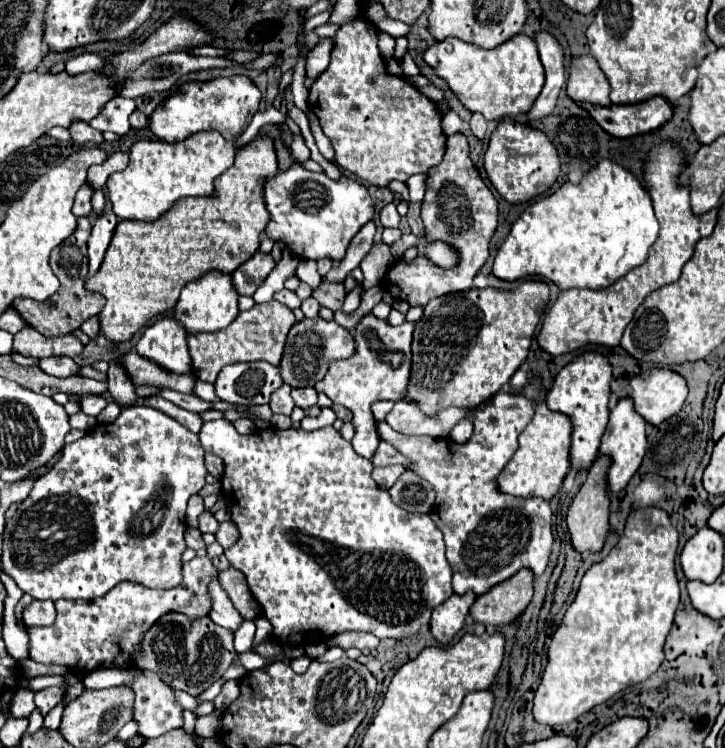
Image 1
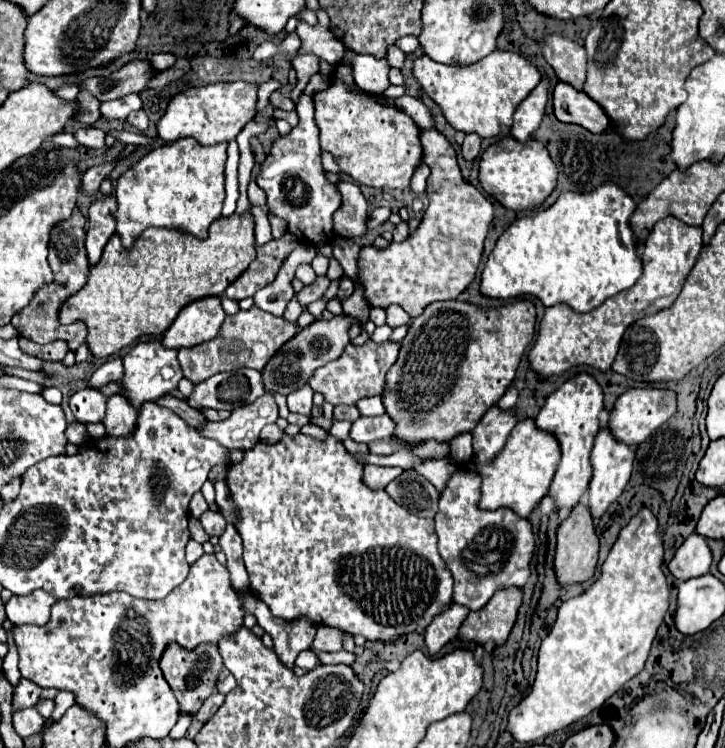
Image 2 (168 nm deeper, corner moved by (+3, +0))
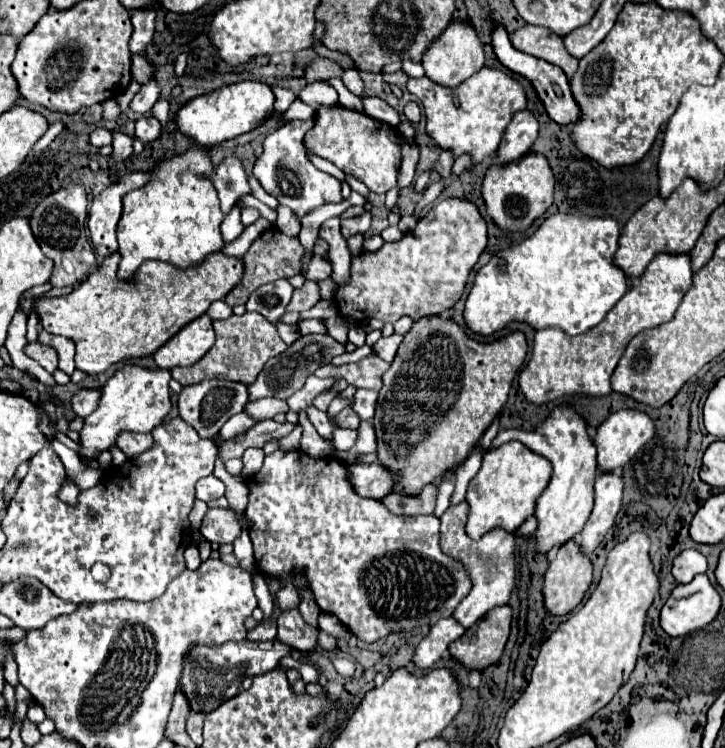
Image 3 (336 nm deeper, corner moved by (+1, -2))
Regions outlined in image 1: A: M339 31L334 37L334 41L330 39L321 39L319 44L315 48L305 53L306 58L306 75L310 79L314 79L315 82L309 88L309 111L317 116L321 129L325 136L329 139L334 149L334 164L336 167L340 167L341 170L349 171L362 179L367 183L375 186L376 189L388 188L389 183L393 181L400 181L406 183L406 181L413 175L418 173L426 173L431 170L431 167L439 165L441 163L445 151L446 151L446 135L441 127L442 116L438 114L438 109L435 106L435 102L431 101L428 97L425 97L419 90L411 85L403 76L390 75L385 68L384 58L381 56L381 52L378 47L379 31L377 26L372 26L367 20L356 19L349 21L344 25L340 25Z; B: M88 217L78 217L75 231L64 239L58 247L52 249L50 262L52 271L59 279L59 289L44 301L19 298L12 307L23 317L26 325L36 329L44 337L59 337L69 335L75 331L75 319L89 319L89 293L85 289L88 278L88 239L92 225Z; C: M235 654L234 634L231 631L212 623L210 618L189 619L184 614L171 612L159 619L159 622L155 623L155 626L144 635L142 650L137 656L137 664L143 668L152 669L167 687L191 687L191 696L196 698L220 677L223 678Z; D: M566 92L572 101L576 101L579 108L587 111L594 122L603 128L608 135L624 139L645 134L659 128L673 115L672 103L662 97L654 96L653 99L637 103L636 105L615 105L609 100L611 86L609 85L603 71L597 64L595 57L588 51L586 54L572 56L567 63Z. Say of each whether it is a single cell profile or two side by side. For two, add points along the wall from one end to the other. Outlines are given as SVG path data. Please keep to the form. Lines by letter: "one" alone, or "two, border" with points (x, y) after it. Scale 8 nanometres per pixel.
A: two, border (333, 41), (328, 64), (316, 79)
B: one
C: one
D: two, border (576, 102), (582, 100), (601, 105), (612, 104)

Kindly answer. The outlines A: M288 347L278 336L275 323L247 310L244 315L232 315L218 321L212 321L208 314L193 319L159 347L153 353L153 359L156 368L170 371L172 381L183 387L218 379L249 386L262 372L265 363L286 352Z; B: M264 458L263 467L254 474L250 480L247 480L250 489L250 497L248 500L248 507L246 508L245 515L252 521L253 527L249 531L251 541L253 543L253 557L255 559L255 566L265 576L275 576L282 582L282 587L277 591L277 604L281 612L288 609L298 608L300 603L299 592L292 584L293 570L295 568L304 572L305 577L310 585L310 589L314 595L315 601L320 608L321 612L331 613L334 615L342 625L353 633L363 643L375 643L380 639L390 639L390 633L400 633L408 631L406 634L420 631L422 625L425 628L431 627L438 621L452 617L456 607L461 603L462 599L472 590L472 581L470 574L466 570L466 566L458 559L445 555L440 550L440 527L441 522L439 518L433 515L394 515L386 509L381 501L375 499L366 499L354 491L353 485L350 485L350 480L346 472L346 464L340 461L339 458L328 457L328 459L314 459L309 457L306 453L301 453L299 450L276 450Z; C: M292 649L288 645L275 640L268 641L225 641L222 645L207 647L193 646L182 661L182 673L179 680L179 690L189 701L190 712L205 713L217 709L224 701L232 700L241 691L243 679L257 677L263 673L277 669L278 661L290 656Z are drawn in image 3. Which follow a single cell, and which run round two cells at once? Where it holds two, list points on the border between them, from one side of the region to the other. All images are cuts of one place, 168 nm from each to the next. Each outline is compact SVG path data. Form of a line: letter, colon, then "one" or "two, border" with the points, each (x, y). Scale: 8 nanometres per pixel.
A: two, border (213, 321), (214, 342), (208, 350), (191, 365), (174, 366), (169, 370)
B: one
C: one

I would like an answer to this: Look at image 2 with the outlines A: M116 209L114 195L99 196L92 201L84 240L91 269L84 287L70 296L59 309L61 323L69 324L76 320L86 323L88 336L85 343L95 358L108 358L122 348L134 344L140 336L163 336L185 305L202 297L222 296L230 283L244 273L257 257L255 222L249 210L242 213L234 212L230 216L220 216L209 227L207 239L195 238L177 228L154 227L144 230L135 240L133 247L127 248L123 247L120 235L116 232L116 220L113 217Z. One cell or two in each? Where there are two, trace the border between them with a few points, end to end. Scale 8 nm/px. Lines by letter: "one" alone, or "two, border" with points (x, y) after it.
A: two, border (115, 231), (104, 245), (99, 260), (91, 266)

